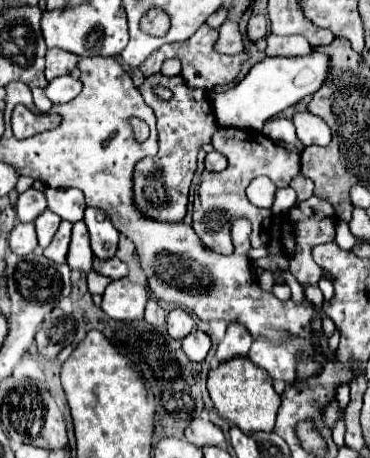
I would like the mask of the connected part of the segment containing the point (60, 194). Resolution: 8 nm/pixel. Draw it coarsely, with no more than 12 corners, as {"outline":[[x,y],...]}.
{"outline":[[45,188],[49,210],[63,220],[83,220],[77,188]]}

